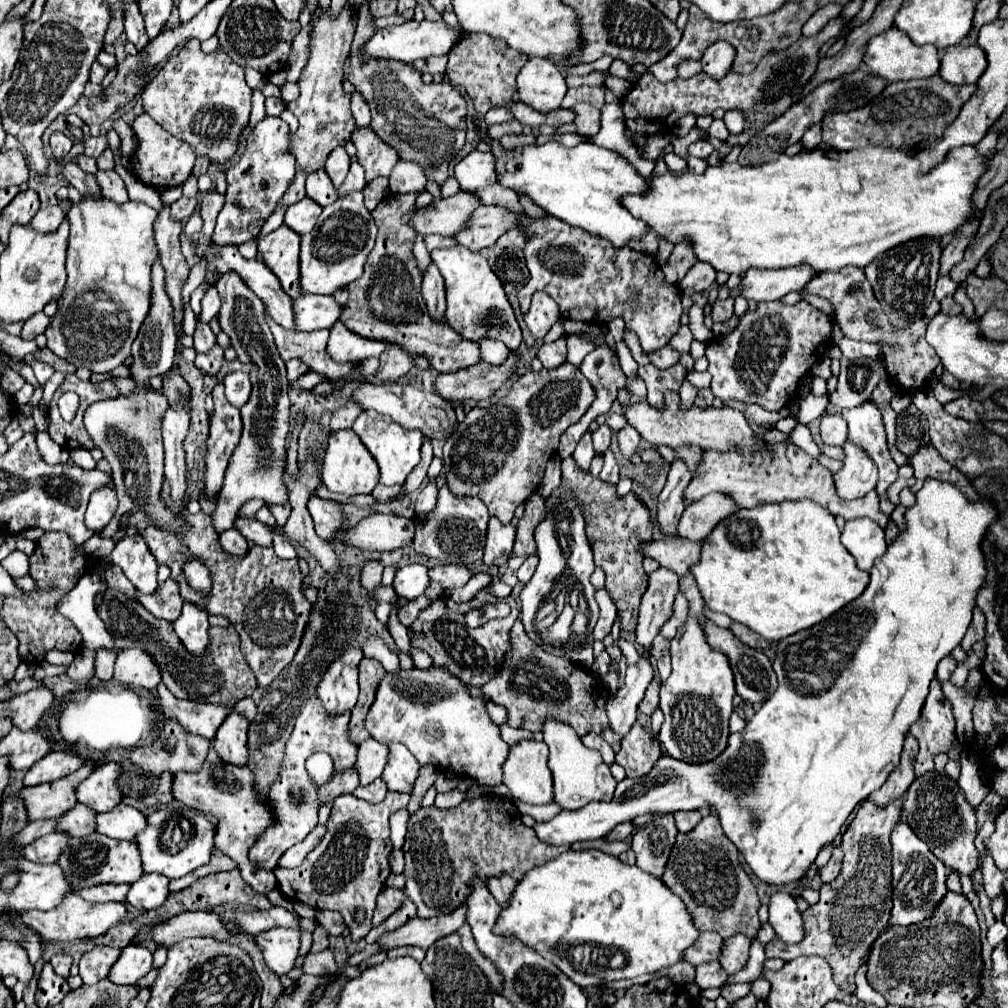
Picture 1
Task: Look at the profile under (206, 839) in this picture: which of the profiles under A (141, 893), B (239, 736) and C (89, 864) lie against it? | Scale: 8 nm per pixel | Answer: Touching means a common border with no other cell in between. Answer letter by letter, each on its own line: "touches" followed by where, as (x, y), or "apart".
A: touches (160, 873)
B: apart
C: touches (140, 856)

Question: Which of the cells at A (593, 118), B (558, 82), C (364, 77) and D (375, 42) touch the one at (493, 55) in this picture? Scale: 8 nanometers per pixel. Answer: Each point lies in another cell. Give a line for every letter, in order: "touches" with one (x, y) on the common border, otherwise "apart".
A: touches (575, 113)
B: touches (538, 110)
C: touches (454, 85)
D: touches (454, 44)

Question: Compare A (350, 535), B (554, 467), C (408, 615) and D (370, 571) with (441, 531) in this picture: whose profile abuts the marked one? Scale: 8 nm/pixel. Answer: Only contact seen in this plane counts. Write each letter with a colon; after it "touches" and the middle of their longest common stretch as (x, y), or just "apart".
A: touches (414, 530)
B: apart
C: apart
D: apart

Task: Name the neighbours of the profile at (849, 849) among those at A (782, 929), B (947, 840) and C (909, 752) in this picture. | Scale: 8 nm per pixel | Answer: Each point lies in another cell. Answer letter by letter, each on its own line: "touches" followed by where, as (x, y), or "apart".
A: touches (788, 943)
B: touches (902, 808)
C: touches (885, 805)

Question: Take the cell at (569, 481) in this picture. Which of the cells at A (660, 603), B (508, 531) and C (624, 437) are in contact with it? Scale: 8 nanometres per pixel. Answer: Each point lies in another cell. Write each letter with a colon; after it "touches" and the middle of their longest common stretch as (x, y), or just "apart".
A: touches (640, 602)
B: apart
C: apart

